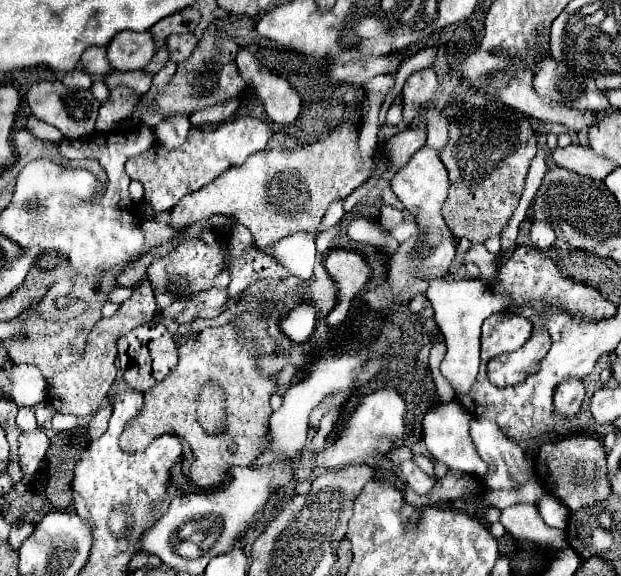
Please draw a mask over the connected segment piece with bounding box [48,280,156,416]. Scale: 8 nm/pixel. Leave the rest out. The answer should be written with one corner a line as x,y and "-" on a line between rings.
148,280
140,282
126,302
122,302
120,310
112,318
102,318
96,322
92,328
88,342
86,342
86,352
84,356
70,366
68,370
56,374
54,378
48,380
48,402
64,414
74,414
74,416
86,416
94,414
100,404
108,398
108,390
116,378
116,356
118,356
118,338
128,334
132,328
142,326
150,322
156,314
156,300
152,294
152,286

